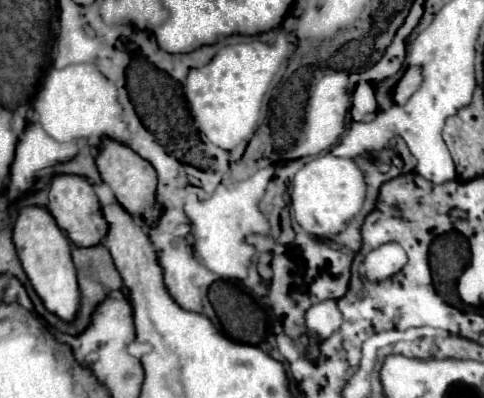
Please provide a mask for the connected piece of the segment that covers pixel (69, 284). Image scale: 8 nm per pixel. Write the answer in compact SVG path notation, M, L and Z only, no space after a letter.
M24 208L14 226L14 244L18 250L18 258L22 268L34 286L36 294L44 302L46 310L58 316L64 322L74 322L80 310L80 286L76 276L76 266L72 262L72 246L64 232L58 228L52 214L44 208Z

